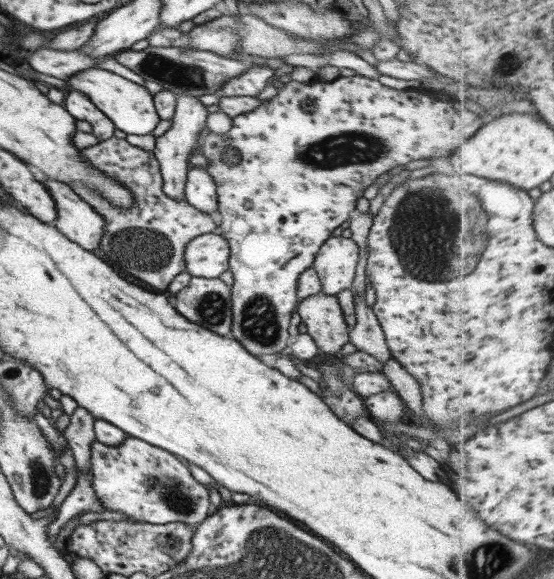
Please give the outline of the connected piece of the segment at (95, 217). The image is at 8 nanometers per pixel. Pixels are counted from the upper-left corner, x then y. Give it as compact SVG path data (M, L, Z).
M38 175L56 203L57 217L52 223L68 239L93 252L105 230L105 219L64 182Z

